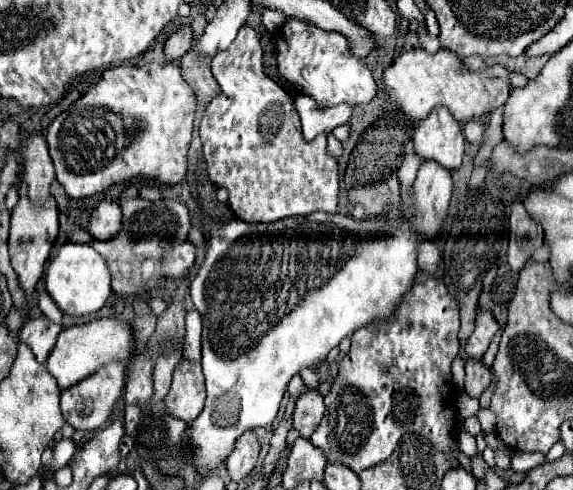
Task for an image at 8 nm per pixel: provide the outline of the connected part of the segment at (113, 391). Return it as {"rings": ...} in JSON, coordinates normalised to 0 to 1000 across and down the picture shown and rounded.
{"rings":[[[192,743],[188,751],[175,751],[175,763],[157,767],[154,776],[143,776],[140,784],[108,796],[105,833],[108,833],[112,861],[119,861],[129,878],[150,878],[150,882],[171,878],[182,865],[188,865],[199,841],[199,829],[209,816],[216,767],[220,767],[220,751],[209,751],[209,743]]]}

